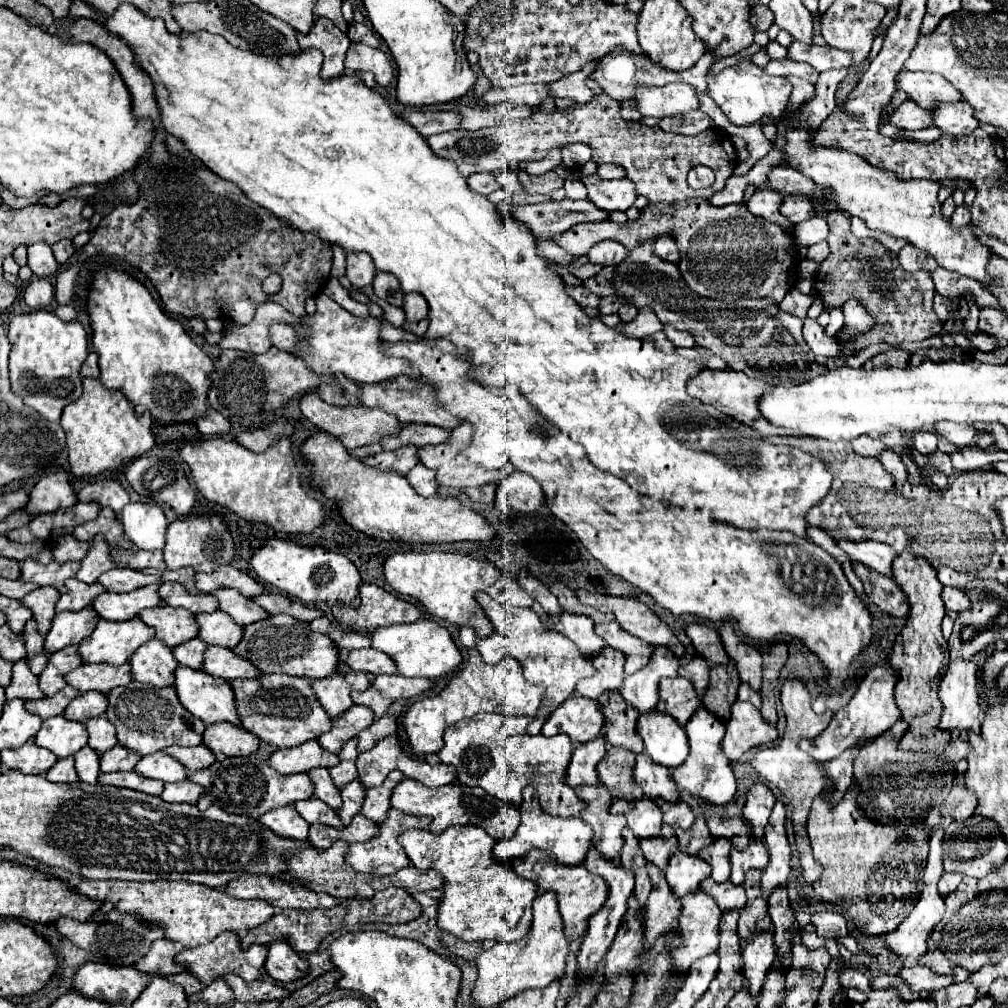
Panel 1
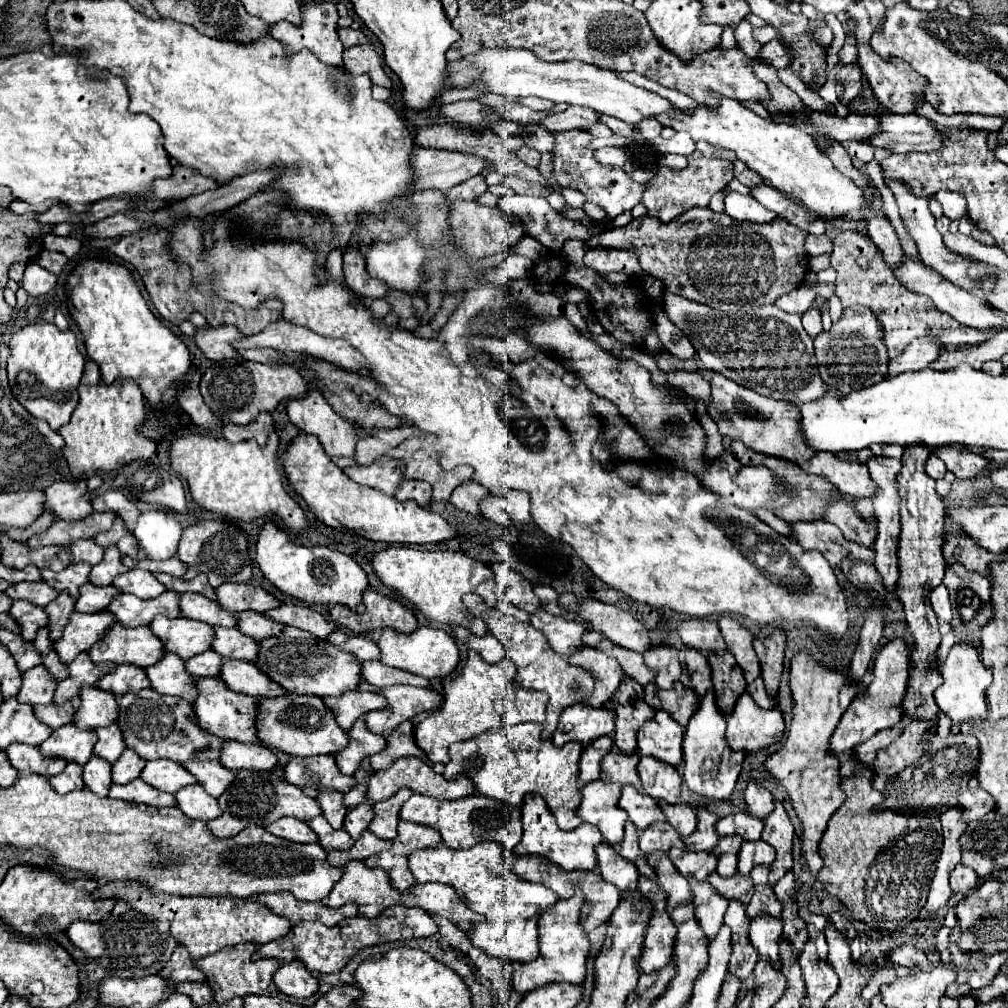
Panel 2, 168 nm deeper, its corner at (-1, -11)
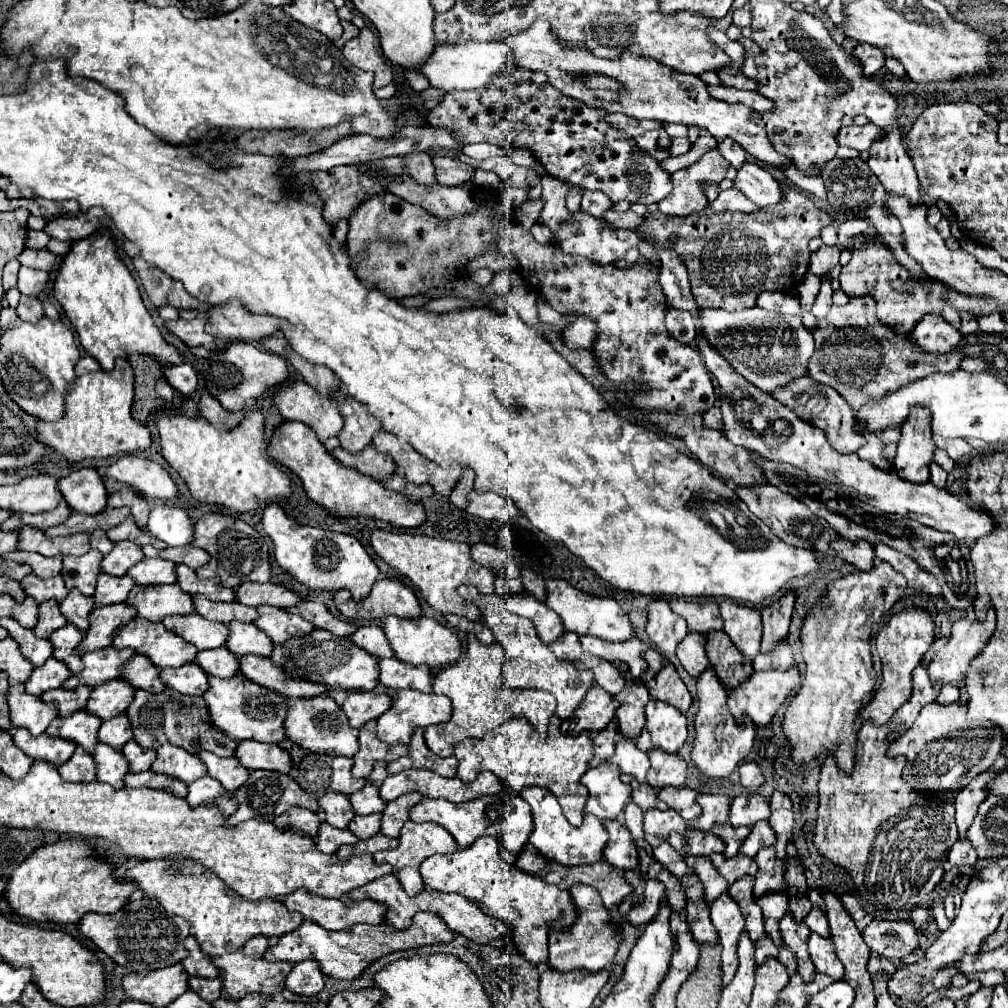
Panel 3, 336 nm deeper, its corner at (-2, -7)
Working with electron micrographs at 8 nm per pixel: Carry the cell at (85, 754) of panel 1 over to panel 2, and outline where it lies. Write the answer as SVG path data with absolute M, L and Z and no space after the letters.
M96 755L90 757L90 761L84 765L84 785L100 795L100 797L106 797L108 795L108 787L112 785L112 779L110 779L110 763L106 759L100 759Z

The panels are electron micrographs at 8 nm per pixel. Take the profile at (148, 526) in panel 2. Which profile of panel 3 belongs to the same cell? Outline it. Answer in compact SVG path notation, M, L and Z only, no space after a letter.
M157 505L153 507L147 523L147 531L157 539L165 541L169 547L181 547L193 543L195 525L185 513L185 509L175 505Z

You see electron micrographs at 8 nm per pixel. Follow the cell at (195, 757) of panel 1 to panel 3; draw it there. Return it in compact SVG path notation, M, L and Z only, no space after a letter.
M201 751L199 759L207 765L209 775L217 781L223 783L223 787L227 791L237 791L249 777L249 771L235 759L235 757L217 757L215 753L209 751Z

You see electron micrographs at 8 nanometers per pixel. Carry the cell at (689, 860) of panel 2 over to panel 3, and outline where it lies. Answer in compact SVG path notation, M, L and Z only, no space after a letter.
M687 829L685 835L671 833L669 843L675 851L685 855L711 855L711 853L723 853L725 843L713 833L713 831L699 831L699 829Z

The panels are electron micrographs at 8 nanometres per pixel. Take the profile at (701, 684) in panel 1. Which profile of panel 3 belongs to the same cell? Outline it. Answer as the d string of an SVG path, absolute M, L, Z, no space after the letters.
M689 633L683 639L683 643L677 645L677 659L691 677L701 675L709 667L705 645L707 645L707 637L697 633Z

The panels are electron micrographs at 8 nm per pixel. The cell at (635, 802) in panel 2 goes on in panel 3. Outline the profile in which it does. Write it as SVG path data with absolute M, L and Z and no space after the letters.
M621 775L621 779L633 787L633 801L637 801L643 811L653 809L653 807L661 807L661 805L657 805L659 803L657 791L649 783L639 783L633 775Z

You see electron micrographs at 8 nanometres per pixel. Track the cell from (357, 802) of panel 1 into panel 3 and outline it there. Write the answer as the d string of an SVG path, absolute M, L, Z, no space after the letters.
M371 813L371 815L355 815L347 829L359 839L369 839L371 835L379 833L379 825L381 825L381 813Z

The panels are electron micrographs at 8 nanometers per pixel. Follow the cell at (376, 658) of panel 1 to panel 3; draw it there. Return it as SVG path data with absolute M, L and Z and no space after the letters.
M381 659L379 681L391 689L417 689L421 693L431 693L431 669L425 665L409 665L399 659Z

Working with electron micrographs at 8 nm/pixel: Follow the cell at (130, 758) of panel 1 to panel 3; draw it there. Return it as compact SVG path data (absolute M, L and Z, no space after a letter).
M131 739L125 747L123 753L129 761L129 771L131 773L139 773L139 771L147 771L151 767L151 763L155 761L157 753L155 749L143 749L135 739Z

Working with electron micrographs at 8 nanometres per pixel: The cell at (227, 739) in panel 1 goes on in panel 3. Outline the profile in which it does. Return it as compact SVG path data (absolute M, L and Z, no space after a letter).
M241 741L235 757L241 761L247 769L267 769L267 771L279 771L289 773L291 771L291 755L281 749L279 745L259 743L259 741Z

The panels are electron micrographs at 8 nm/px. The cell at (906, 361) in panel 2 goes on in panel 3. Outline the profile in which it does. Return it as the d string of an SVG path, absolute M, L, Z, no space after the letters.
M927 313L921 317L921 321L915 325L911 339L913 343L921 345L929 353L945 353L957 347L961 343L961 333L953 327L943 329L945 319L939 313Z

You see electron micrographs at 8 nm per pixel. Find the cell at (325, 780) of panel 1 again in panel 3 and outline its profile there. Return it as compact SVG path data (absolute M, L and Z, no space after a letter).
M329 793L319 799L319 805L325 813L325 821L337 829L347 829L349 821L355 817L349 797L341 793Z

